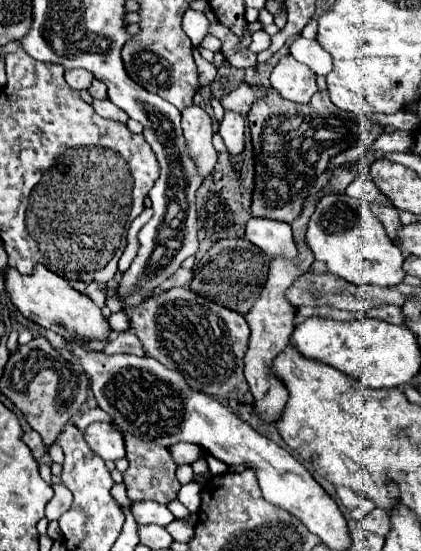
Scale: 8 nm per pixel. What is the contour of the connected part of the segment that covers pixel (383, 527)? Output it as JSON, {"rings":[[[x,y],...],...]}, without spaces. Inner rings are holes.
{"rings":[[[376,507],[370,515],[364,517],[364,521],[360,521],[360,525],[376,535],[386,535],[390,531],[390,521],[388,521],[388,513],[380,507]]]}

